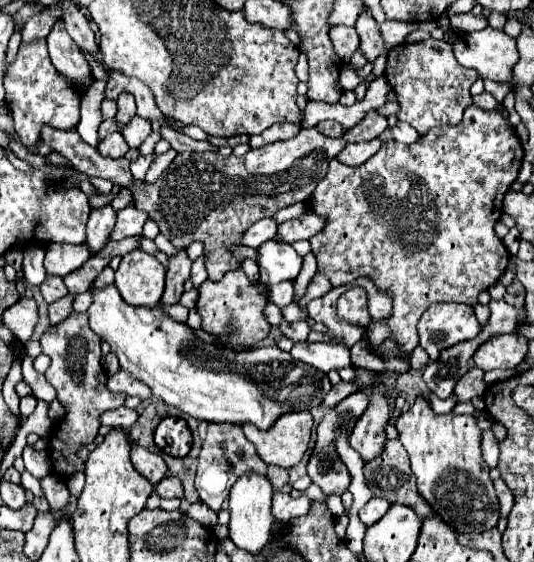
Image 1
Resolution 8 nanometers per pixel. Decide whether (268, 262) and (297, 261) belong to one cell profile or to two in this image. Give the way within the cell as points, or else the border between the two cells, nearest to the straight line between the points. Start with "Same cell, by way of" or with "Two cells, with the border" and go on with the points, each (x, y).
Same cell, by way of (269, 261)

